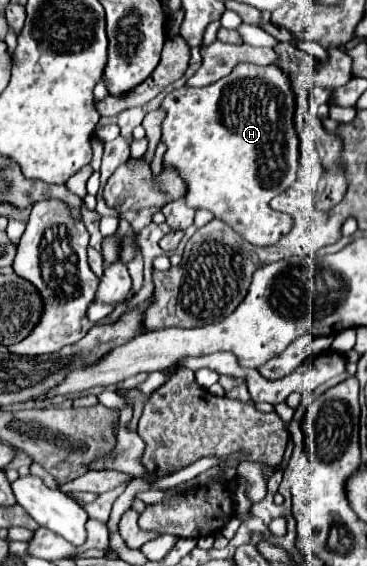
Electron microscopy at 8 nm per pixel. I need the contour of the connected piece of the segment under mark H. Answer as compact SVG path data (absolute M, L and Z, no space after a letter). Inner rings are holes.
M238 63L228 77L222 77L220 81L216 81L212 85L206 85L206 87L180 87L180 89L170 91L162 101L162 109L166 113L166 117L164 117L164 121L160 125L162 127L162 143L166 145L166 153L162 157L162 167L178 171L180 179L186 185L186 193L184 193L186 205L192 207L192 209L212 211L216 219L224 221L228 227L232 227L236 233L240 233L246 241L250 241L254 245L274 245L274 243L278 243L278 239L290 231L292 219L288 215L284 215L284 213L274 213L268 207L268 201L272 197L284 193L294 183L296 171L300 167L300 137L298 137L298 131L296 131L296 125L294 125L296 99L294 99L294 91L292 91L288 73L284 69L280 69L278 65L262 67L262 65L254 65L254 63Z

